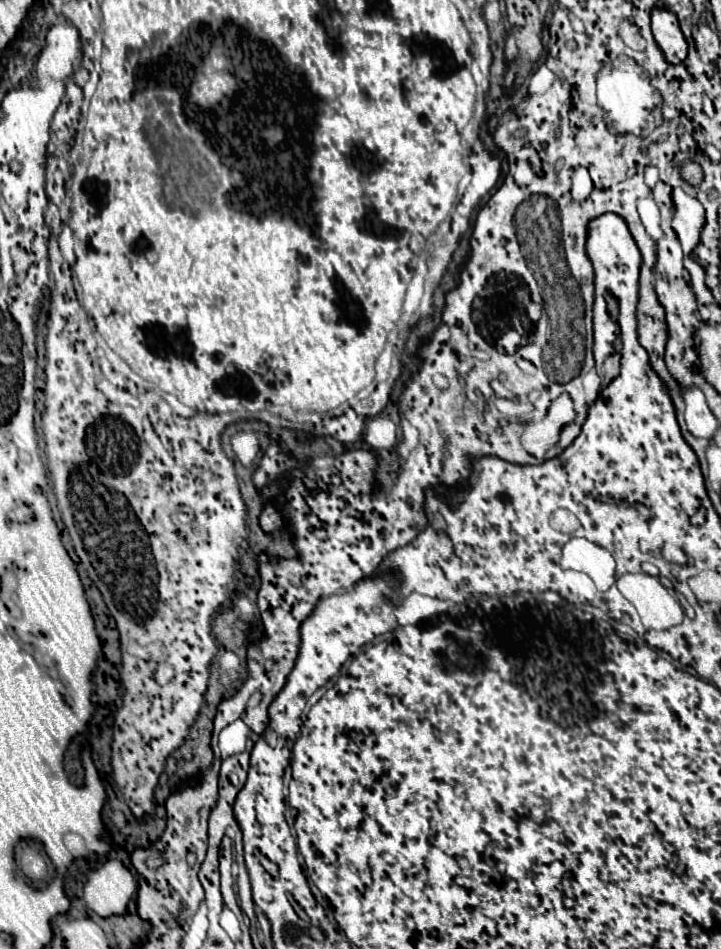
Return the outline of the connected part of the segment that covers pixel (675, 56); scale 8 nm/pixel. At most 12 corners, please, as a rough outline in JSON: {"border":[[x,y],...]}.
{"border":[[651,11],[651,31],[669,63],[685,61],[675,13]]}

